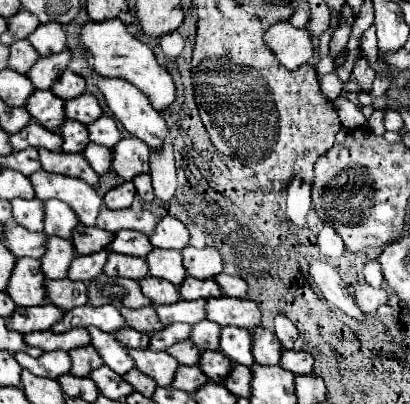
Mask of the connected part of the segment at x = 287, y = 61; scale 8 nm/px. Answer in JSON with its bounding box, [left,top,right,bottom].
[264,22,314,70]

